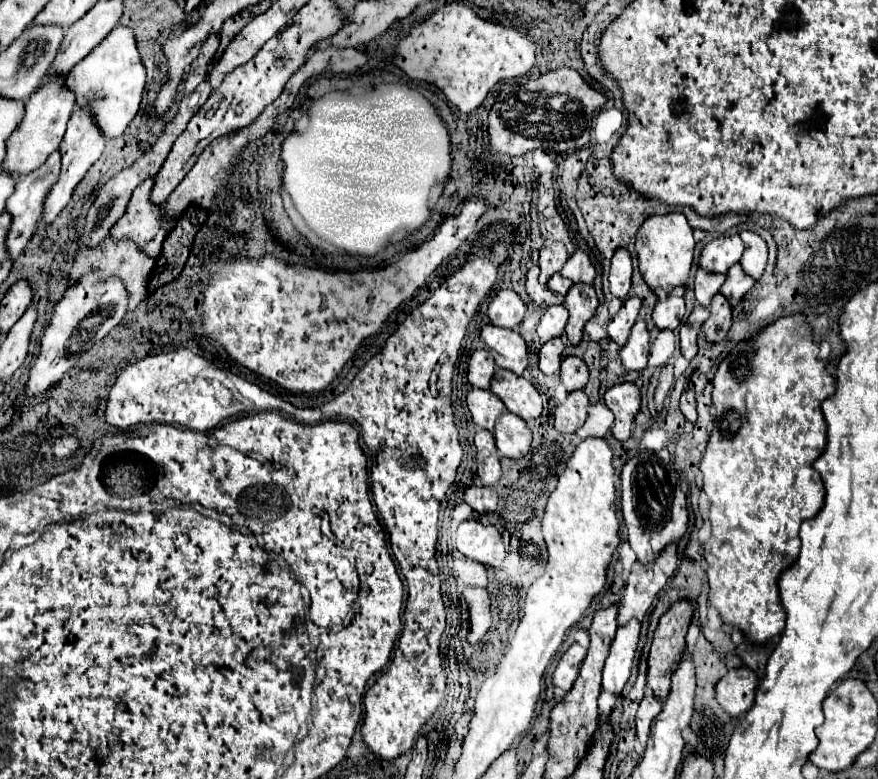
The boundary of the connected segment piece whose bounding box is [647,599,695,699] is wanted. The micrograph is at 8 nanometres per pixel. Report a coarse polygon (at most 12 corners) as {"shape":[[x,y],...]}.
{"shape":[[689,599],[659,619],[647,659],[647,687],[667,697],[693,617]]}

